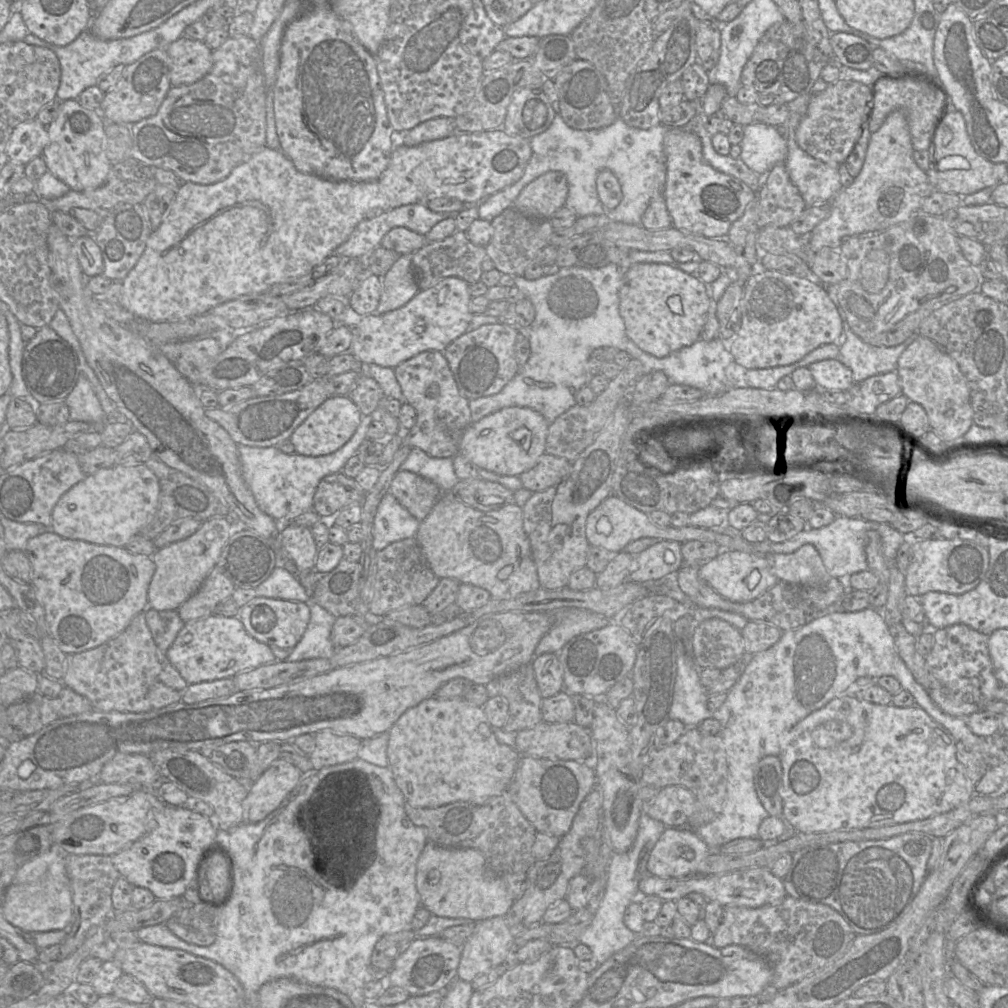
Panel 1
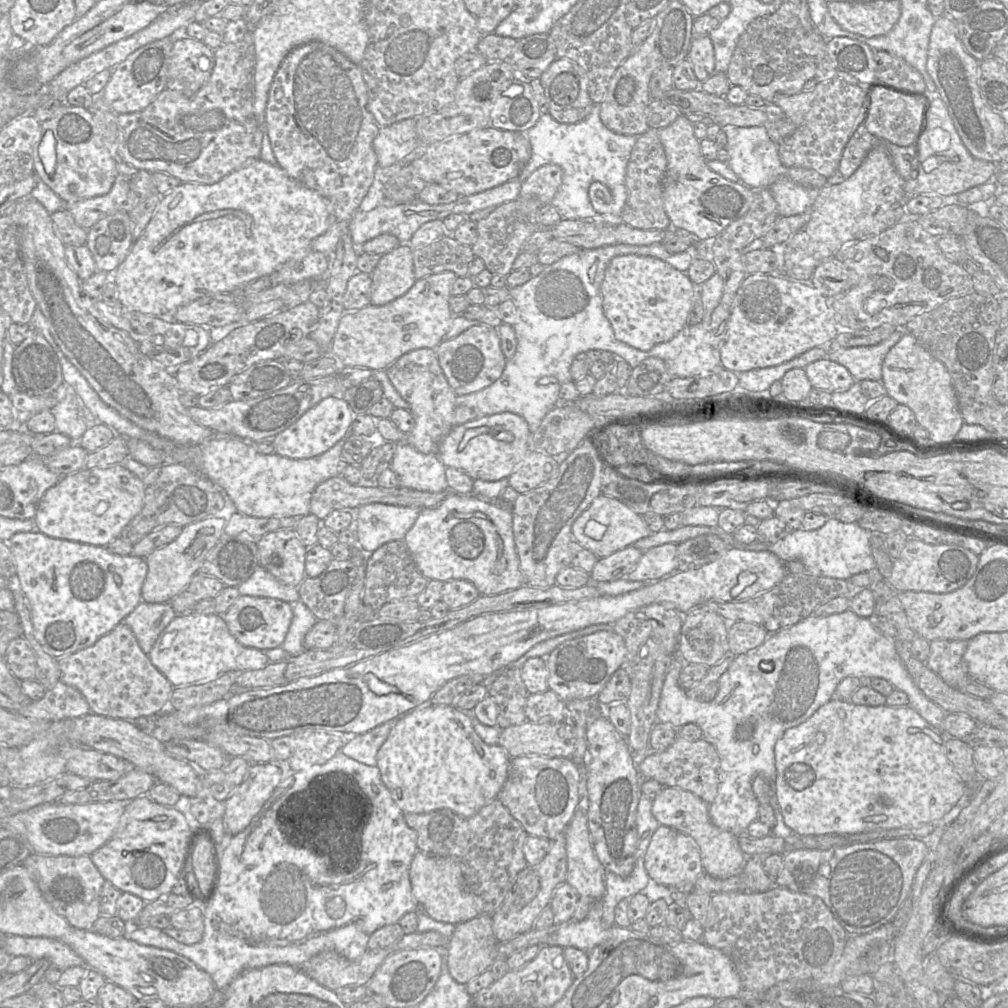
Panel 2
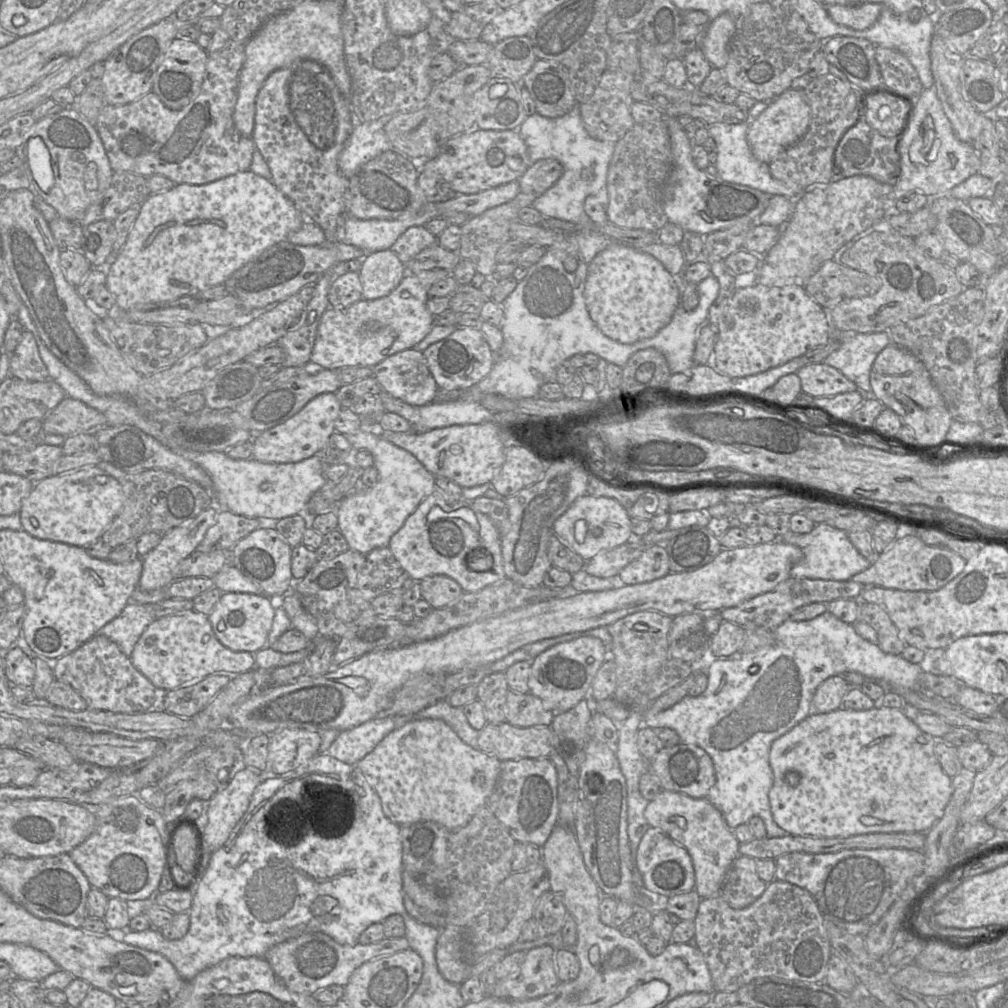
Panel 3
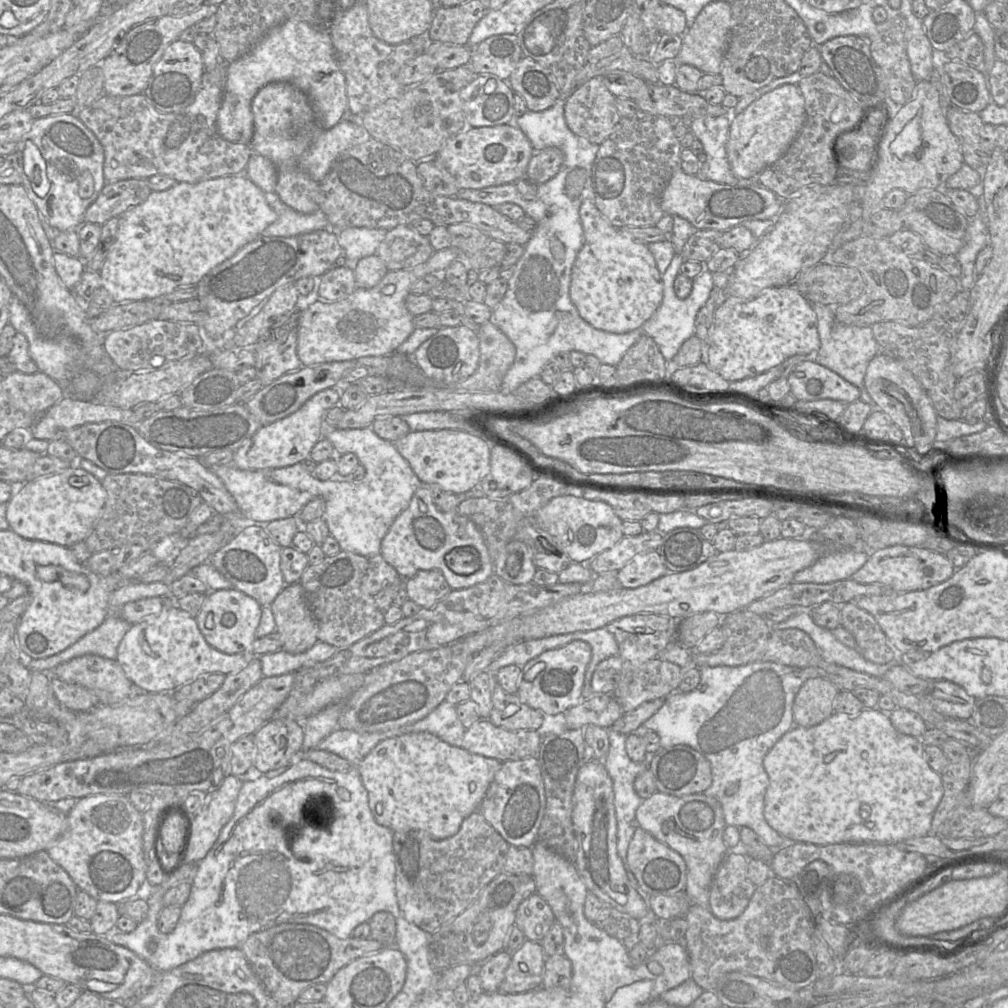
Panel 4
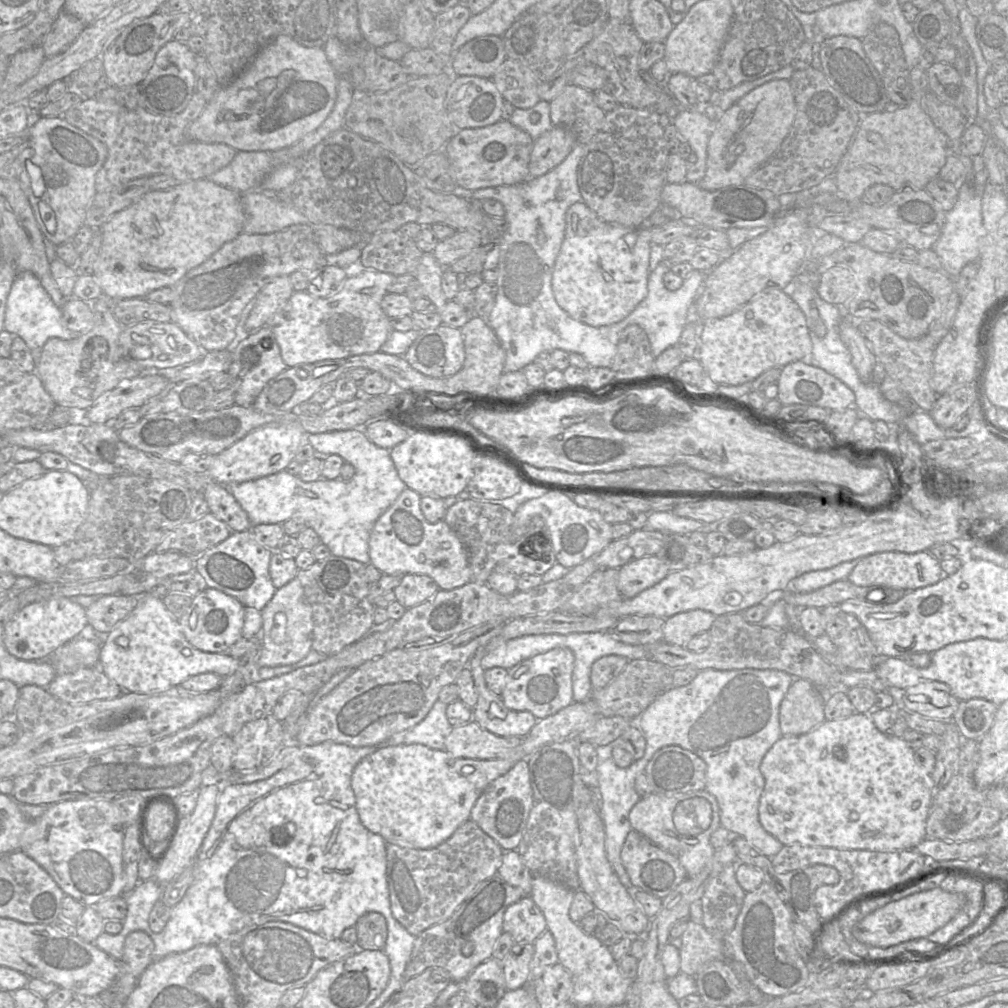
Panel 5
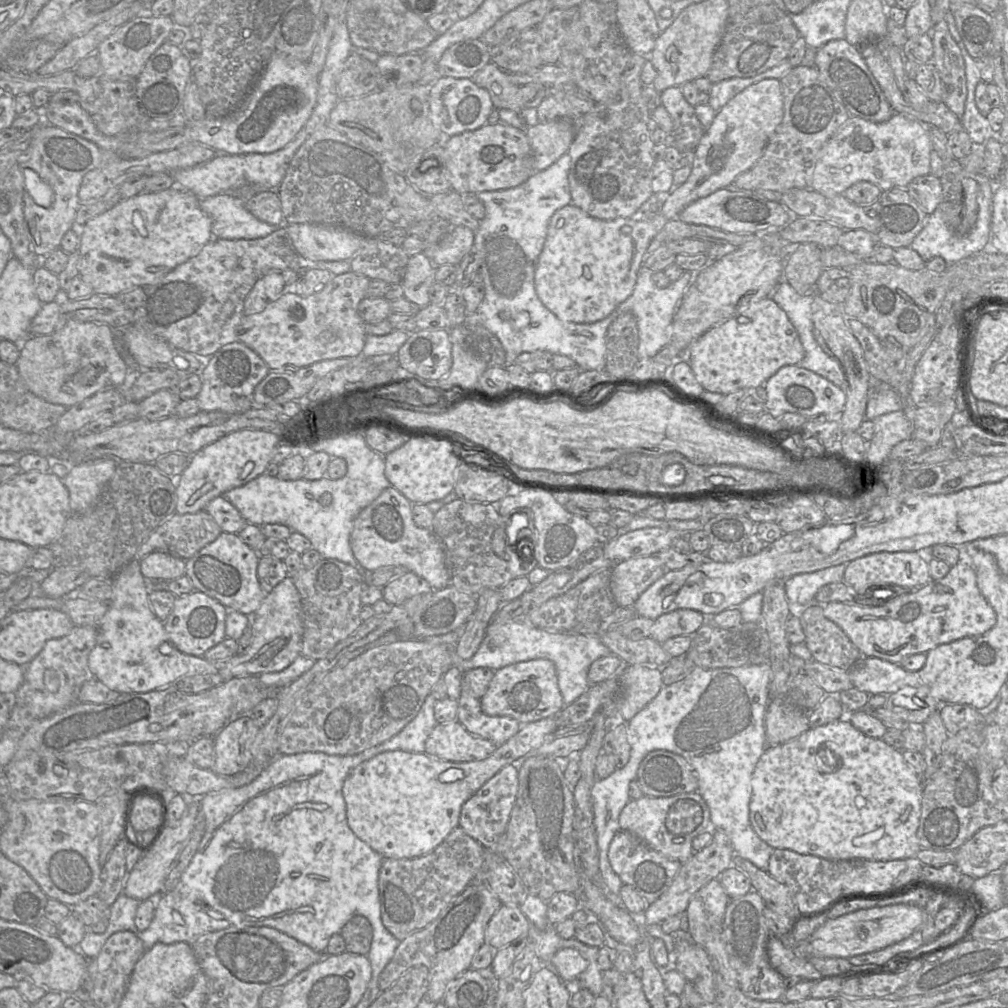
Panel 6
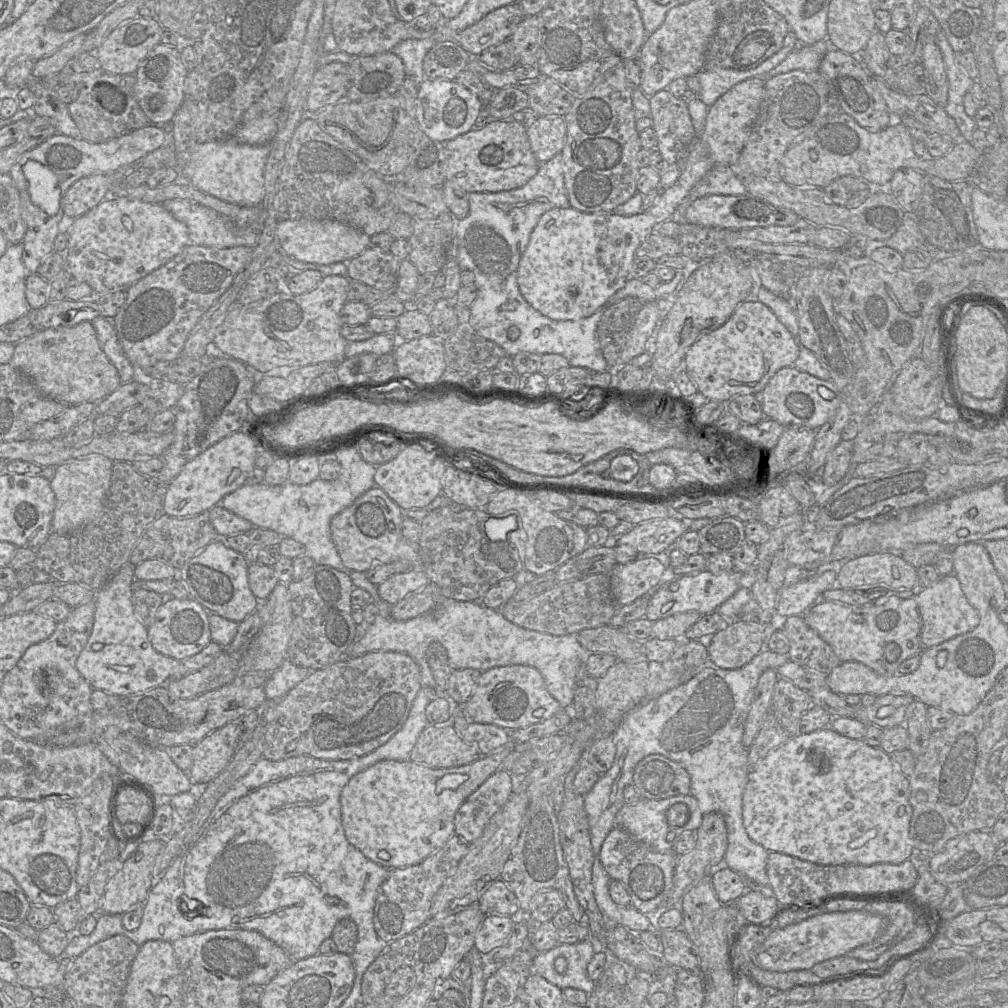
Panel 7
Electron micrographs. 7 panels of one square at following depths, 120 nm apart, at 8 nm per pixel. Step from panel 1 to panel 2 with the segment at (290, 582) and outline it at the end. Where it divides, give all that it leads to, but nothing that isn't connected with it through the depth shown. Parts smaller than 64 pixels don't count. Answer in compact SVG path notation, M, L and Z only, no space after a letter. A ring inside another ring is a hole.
M261 566L237 589L240 595L273 598L287 603L300 601L297 587L288 586L280 582Z

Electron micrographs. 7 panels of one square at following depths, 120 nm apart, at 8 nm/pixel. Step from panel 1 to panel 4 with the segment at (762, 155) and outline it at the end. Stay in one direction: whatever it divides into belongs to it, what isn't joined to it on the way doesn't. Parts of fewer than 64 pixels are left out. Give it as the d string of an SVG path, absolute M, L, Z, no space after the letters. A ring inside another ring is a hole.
M729 115L693 118L690 132L702 143L706 154L706 161L696 174L700 178L731 185L744 180L732 172L727 158L726 143L732 118Z

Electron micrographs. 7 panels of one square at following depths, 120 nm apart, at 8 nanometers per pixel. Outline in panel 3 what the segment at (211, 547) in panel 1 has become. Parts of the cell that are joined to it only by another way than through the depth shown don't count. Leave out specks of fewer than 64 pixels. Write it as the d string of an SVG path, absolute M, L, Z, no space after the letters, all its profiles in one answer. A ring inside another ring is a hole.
M217 507L207 509L190 522L163 534L160 543L142 559L139 588L146 592L166 589L175 580L174 569L177 565L196 551L208 529L215 525L218 511Z

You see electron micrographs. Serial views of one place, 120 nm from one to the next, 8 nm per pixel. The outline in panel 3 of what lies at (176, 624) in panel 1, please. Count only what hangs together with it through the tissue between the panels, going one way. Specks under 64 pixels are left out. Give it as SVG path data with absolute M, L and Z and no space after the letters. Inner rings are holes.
M129 602L122 612L104 625L96 635L106 636L130 657L140 636L155 619L152 605Z

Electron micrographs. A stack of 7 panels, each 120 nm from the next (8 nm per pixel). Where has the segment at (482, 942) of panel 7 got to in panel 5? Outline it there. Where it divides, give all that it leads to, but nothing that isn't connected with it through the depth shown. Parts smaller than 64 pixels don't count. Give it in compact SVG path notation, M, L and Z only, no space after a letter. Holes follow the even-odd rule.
M529 895L511 904L505 911L502 923L503 932L509 933L515 943L532 943L547 930L545 917Z

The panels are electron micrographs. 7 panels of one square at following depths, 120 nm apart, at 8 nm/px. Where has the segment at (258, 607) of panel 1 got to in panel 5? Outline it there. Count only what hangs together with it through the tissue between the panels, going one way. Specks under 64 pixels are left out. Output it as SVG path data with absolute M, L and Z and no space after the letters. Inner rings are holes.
M213 588L202 589L194 596L191 606L178 619L187 641L198 650L226 653L242 637L245 606L236 598Z

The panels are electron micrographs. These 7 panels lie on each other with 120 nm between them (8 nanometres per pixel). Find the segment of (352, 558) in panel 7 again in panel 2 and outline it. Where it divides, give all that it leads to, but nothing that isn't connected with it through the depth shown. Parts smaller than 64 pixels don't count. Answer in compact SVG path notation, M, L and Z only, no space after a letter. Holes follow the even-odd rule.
M452 493L436 507L422 509L403 541L418 570L429 581L465 580L472 583L481 596L497 595L525 585L513 537L512 512L476 495Z

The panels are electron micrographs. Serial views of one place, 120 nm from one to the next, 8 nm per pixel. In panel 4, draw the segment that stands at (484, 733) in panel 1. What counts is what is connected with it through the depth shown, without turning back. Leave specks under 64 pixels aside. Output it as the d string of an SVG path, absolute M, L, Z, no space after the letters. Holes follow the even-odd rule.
M429 732L409 733L378 743L359 763L358 772L368 794L375 821L393 832L422 830L436 840L454 836L462 822L479 810L481 802L501 767L497 759L452 746Z

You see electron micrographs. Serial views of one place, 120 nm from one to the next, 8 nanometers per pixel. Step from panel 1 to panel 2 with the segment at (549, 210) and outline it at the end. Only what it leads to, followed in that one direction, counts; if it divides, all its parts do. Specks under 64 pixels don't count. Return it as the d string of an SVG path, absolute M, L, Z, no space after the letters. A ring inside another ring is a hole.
M547 164L535 170L521 182L519 197L538 200L543 205L550 204L562 183L562 169L554 164Z

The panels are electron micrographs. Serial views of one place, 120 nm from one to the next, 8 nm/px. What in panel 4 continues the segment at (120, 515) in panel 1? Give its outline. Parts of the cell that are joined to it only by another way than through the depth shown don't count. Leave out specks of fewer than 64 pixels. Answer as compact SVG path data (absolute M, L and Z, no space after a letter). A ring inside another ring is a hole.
M68 468L24 484L10 484L14 486L6 511L10 529L25 539L63 547L83 542L91 534L107 498L101 481L81 468Z

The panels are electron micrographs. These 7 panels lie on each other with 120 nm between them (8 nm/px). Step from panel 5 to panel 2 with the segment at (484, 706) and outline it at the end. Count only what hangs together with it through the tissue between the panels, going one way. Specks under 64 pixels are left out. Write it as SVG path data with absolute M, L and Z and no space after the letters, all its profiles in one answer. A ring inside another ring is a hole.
M548 689L528 696L525 715L529 722L554 725L563 722L565 708L566 702L554 691Z

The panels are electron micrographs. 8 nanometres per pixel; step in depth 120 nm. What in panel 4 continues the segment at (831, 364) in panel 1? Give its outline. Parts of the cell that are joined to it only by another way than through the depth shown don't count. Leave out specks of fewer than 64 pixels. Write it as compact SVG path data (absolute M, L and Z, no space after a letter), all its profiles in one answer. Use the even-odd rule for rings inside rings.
M815 360L797 365L787 379L790 392L798 400L831 399L847 404L860 400L861 393L855 385Z

